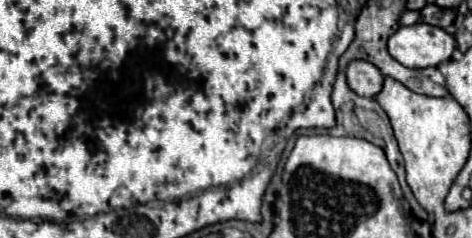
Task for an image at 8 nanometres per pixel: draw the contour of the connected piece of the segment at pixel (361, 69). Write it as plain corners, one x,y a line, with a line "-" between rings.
351,61
347,67
347,83
361,97
375,97
383,87
383,73
369,61

